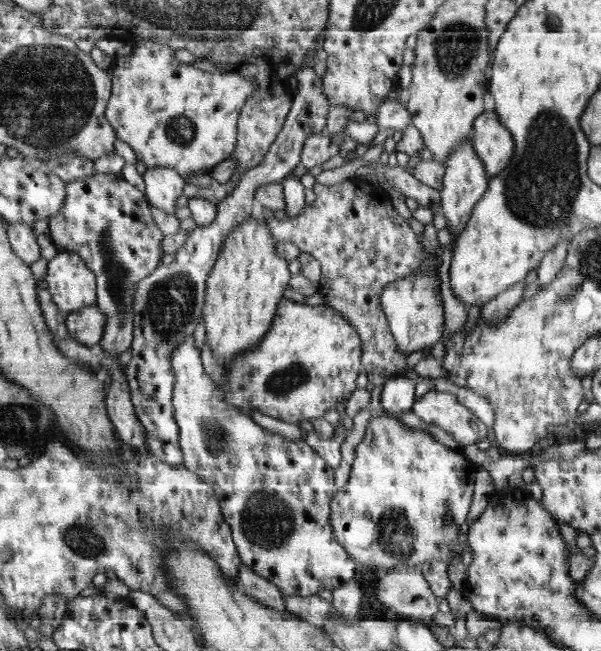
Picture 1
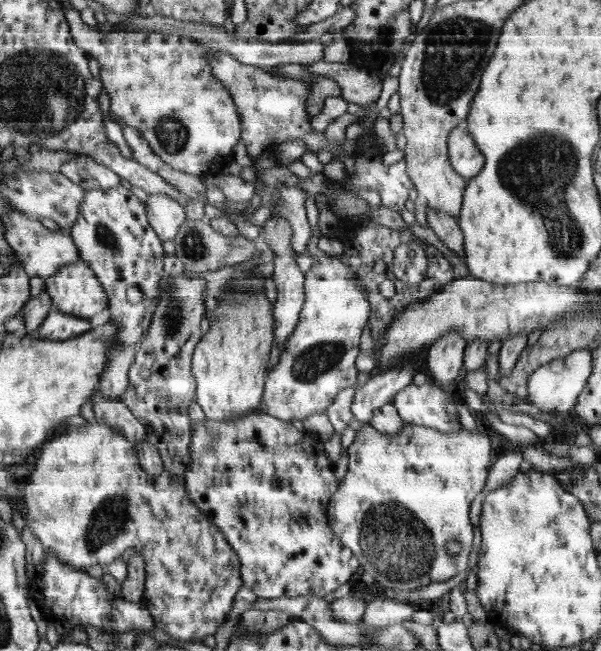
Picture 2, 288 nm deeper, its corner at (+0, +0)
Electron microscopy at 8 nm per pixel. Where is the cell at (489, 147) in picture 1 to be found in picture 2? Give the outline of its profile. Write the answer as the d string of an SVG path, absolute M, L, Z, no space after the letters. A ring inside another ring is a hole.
M465 122L449 134L449 162L455 168L455 172L465 180L479 176L485 168L483 152L471 138L471 132L467 130Z

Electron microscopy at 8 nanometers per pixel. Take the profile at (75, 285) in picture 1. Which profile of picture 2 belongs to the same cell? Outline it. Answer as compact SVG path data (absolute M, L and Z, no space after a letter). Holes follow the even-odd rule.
M83 260L59 268L59 272L47 280L47 292L53 296L55 310L83 320L93 320L95 314L109 310L111 302L99 276L95 276Z

